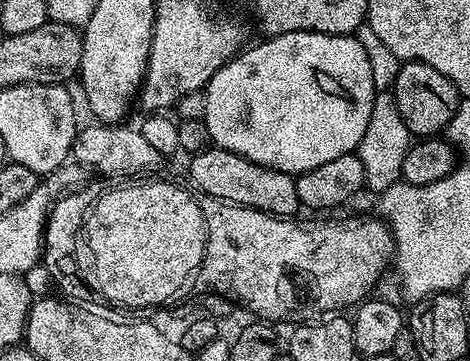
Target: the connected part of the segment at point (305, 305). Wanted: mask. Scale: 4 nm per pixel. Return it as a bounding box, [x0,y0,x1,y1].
[199,196,396,324]

